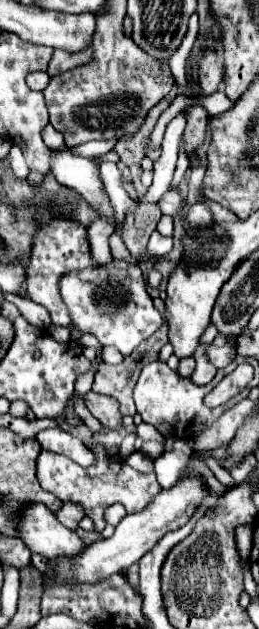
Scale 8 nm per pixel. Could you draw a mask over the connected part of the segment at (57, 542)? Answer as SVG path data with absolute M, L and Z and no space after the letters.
M42 504L28 506L18 518L20 538L32 552L42 554L46 560L56 560L60 556L74 558L86 544L78 538L74 530L66 530L58 518L46 510Z

